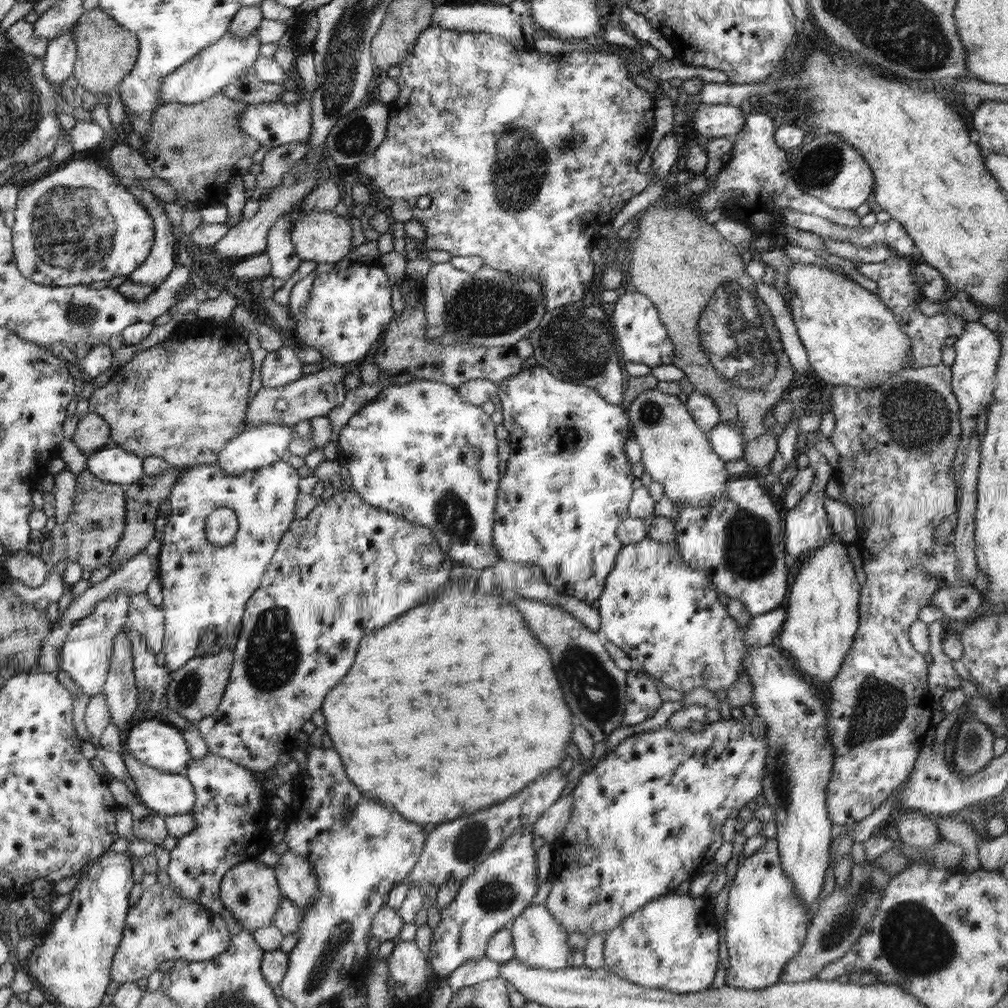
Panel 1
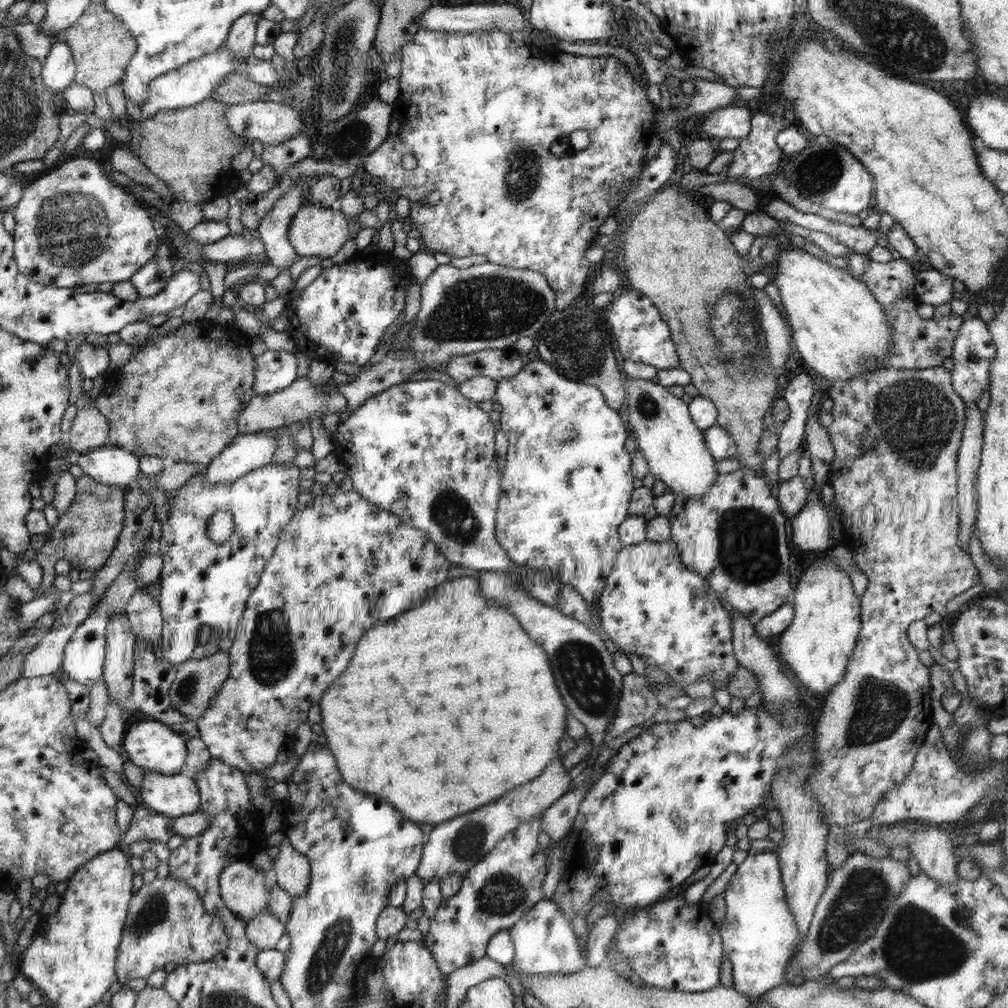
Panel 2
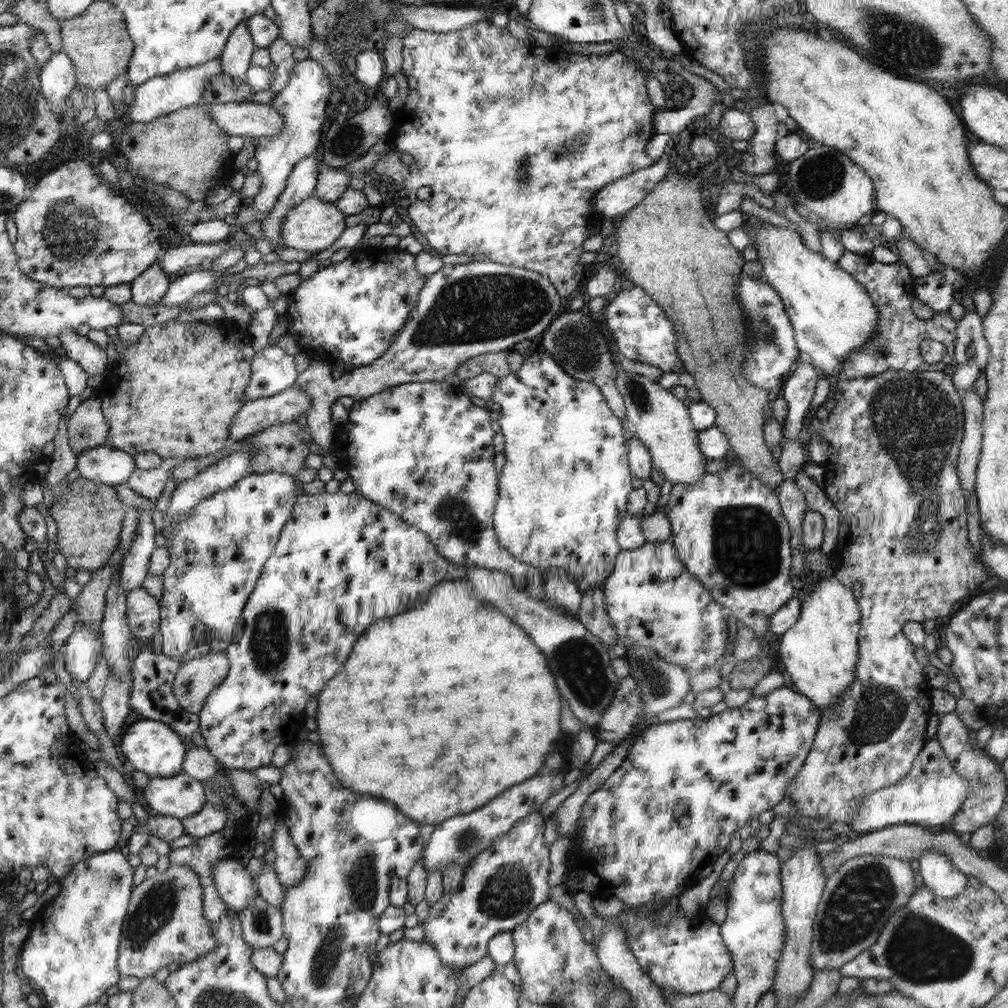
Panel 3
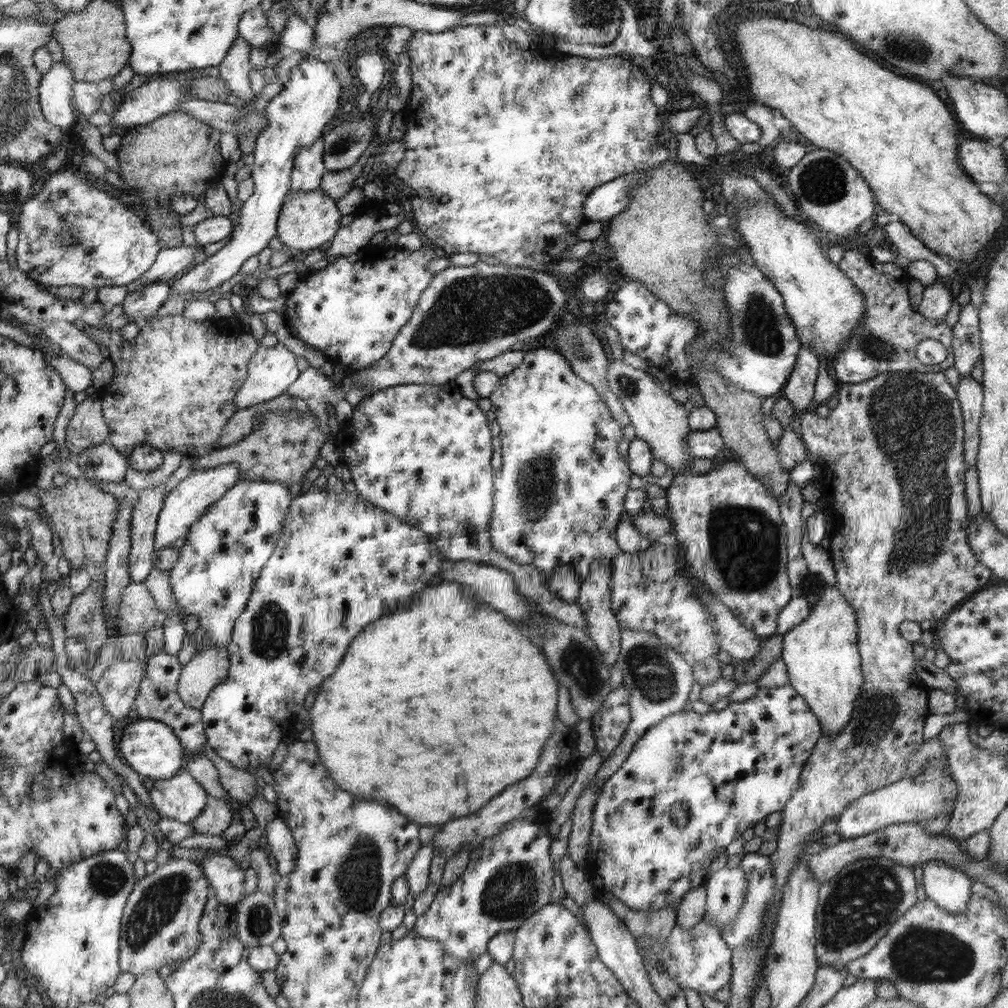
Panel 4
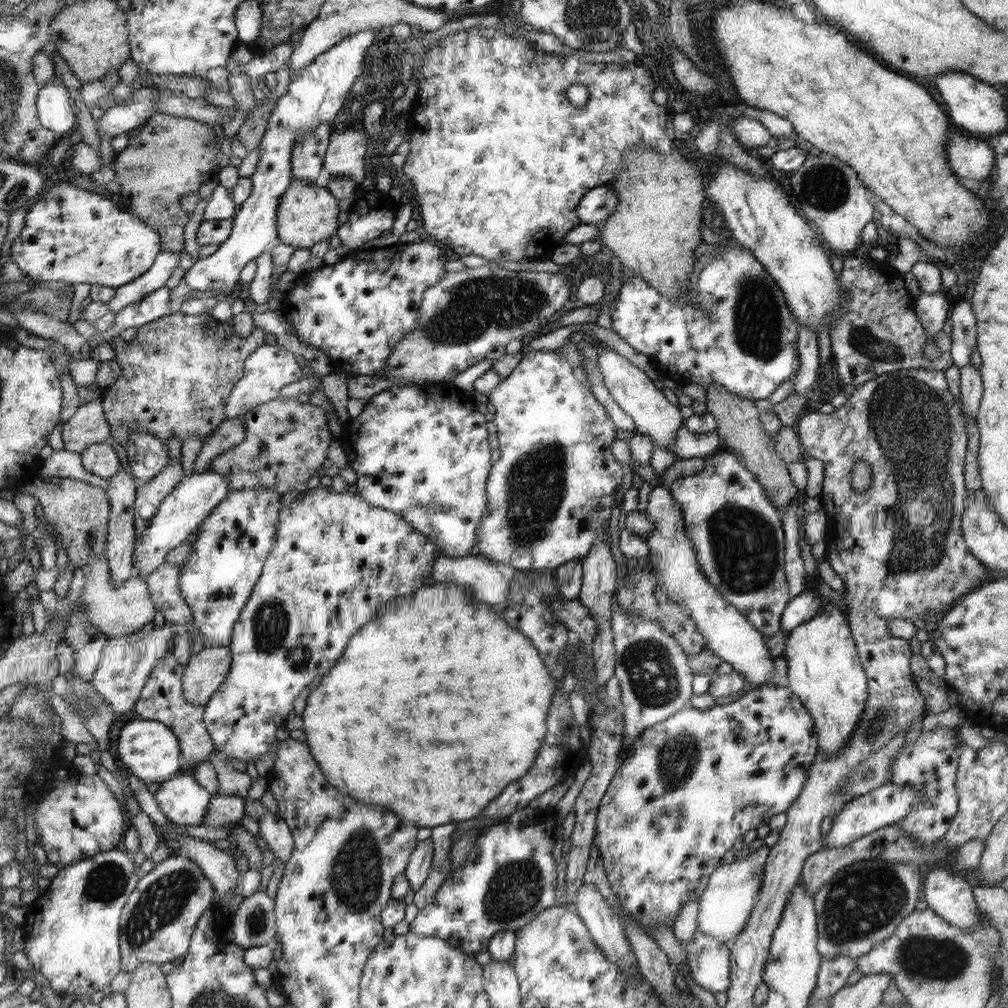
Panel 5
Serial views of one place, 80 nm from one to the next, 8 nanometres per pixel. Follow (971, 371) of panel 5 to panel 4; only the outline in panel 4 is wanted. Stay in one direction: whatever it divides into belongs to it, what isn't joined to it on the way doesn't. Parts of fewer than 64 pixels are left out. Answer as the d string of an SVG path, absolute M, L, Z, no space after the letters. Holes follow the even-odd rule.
M969 374L961 377L955 389L963 416L963 457L967 469L975 466L976 455L979 453L979 420L983 409L983 386Z

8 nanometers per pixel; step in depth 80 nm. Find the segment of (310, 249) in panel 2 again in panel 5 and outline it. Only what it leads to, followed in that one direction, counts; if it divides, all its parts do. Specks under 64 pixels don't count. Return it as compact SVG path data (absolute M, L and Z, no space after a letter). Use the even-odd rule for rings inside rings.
M293 175L292 183L288 192L284 193L280 200L278 210L278 241L294 248L310 248L316 243L323 242L338 231L338 213L340 212L339 201L331 194L331 190L320 187L311 182L304 182Z

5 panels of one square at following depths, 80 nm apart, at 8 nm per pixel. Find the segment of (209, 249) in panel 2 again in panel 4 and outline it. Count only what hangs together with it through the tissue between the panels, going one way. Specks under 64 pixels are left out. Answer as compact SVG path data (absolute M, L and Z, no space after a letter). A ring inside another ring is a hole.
M183 244L172 248L164 247L163 251L159 251L158 258L147 271L147 274L125 286L127 292L131 294L138 287L145 287L148 283L168 282L170 278L178 278L196 264L194 253L195 250L192 247Z

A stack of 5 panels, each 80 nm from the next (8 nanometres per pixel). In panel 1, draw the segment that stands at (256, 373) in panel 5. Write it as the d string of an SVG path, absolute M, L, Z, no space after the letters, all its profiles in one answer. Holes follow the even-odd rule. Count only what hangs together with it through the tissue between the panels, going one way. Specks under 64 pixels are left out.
M292 345L267 352L258 374L259 385L276 388L302 378L302 362L294 356Z

